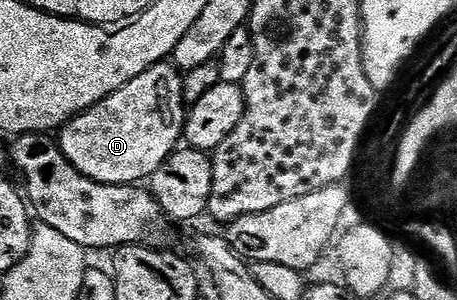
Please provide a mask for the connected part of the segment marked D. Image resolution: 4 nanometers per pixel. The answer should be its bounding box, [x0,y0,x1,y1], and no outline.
[59,62,187,185]

